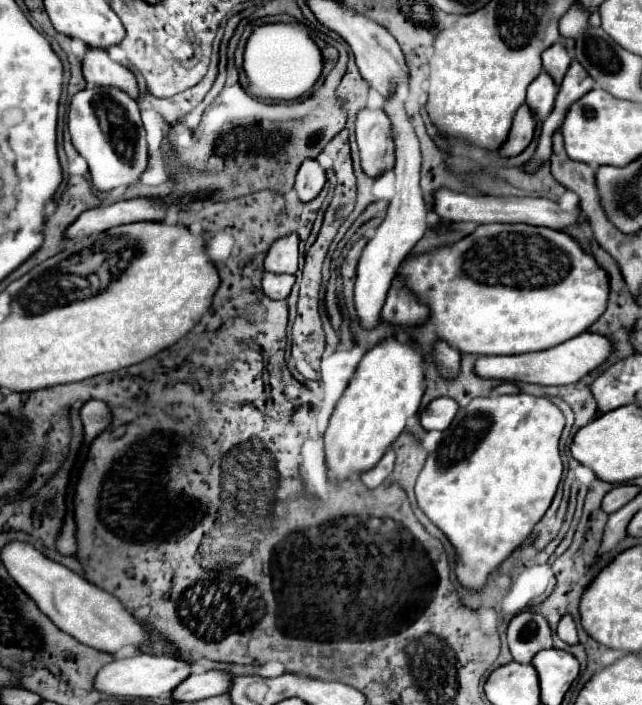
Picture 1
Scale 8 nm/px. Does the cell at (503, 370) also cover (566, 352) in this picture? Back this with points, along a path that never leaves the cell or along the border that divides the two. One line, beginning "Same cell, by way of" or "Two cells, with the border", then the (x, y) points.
Same cell, by way of (533, 359)

